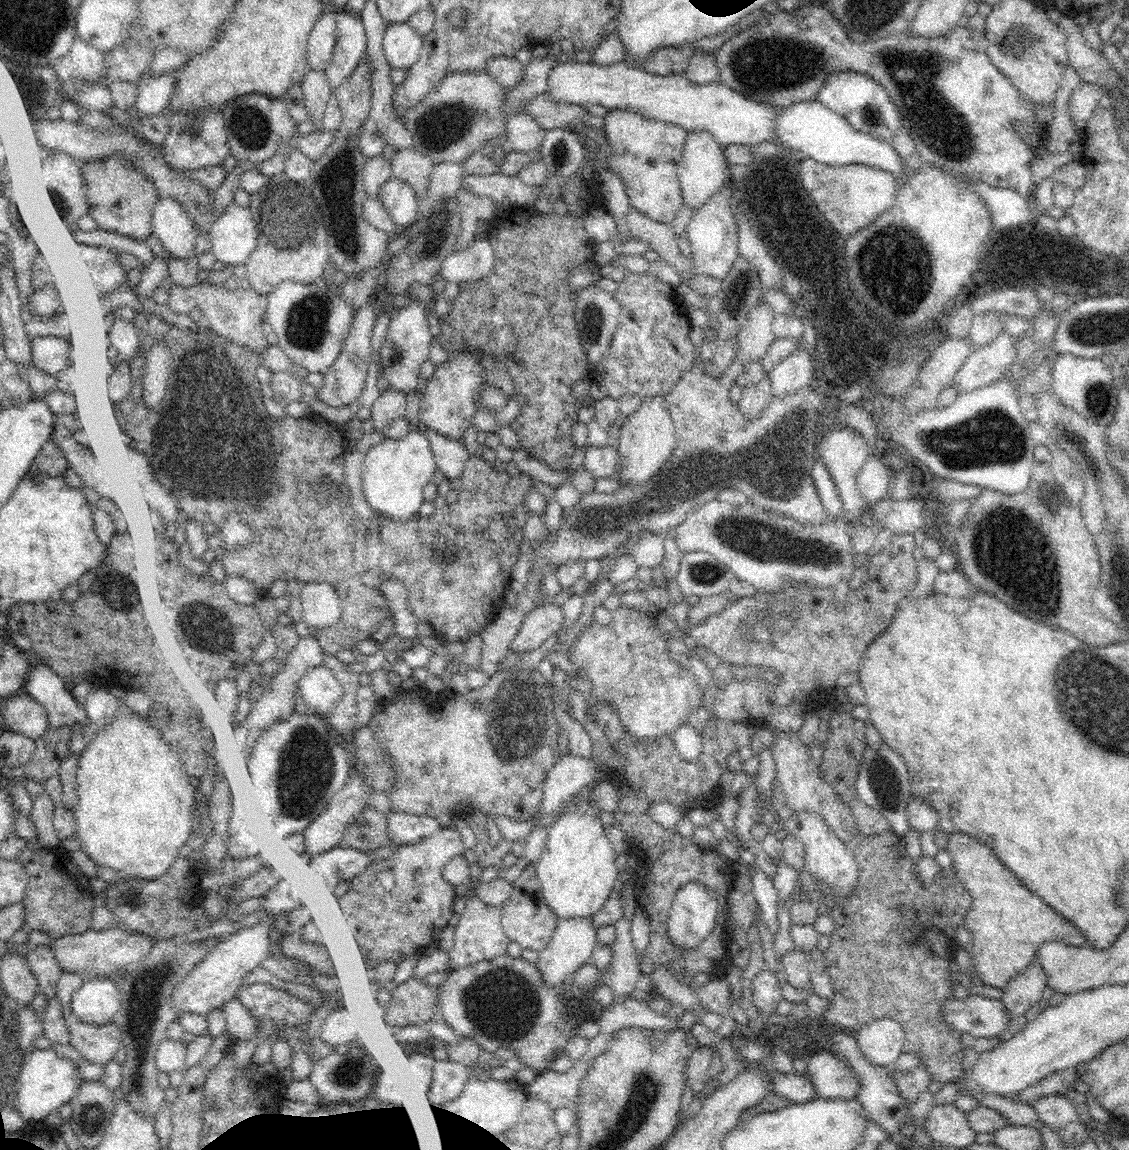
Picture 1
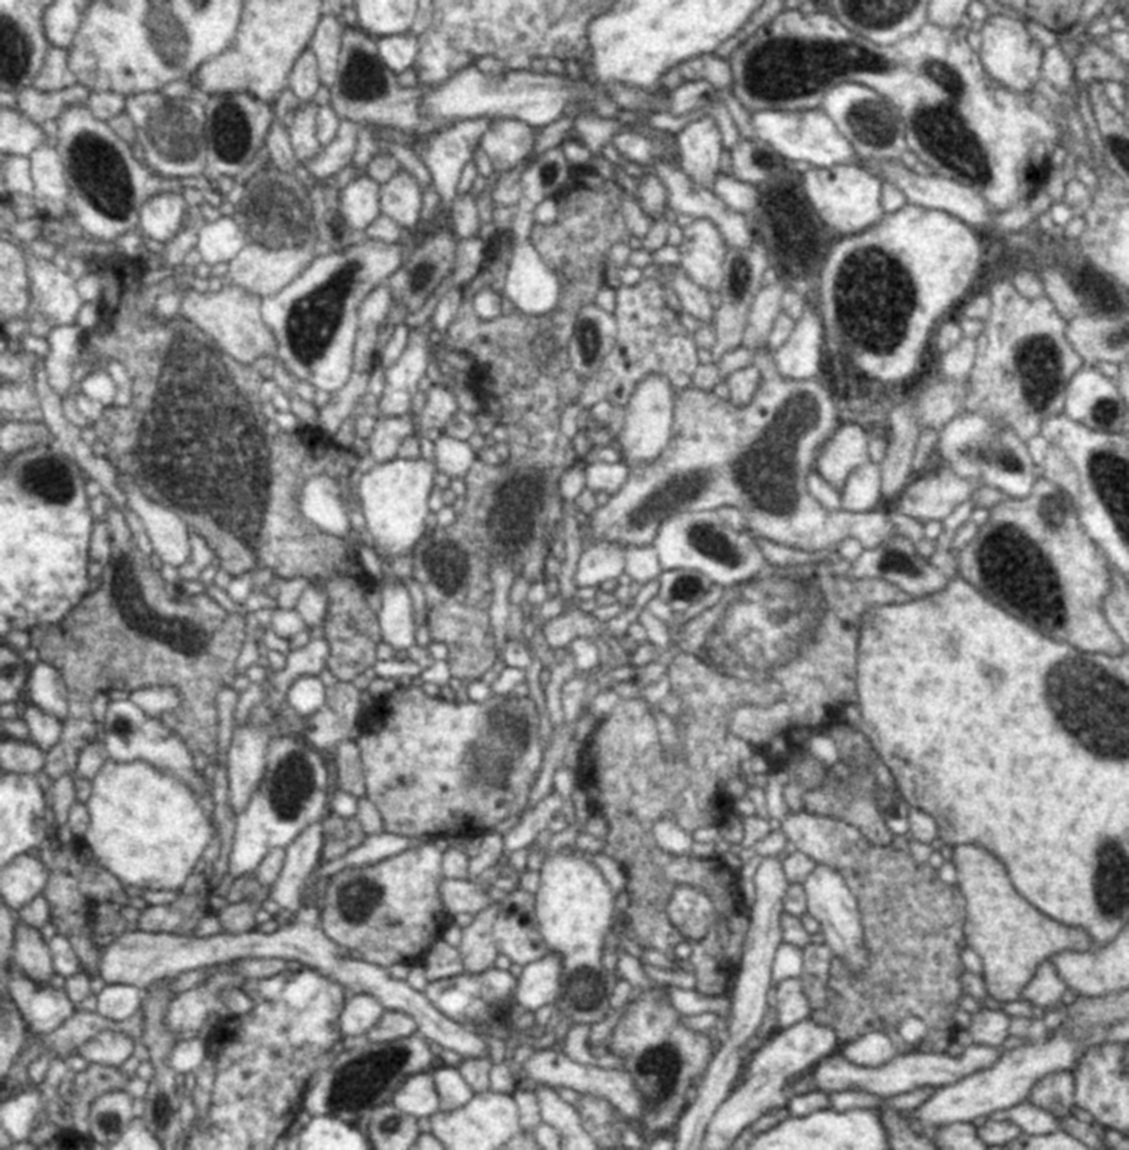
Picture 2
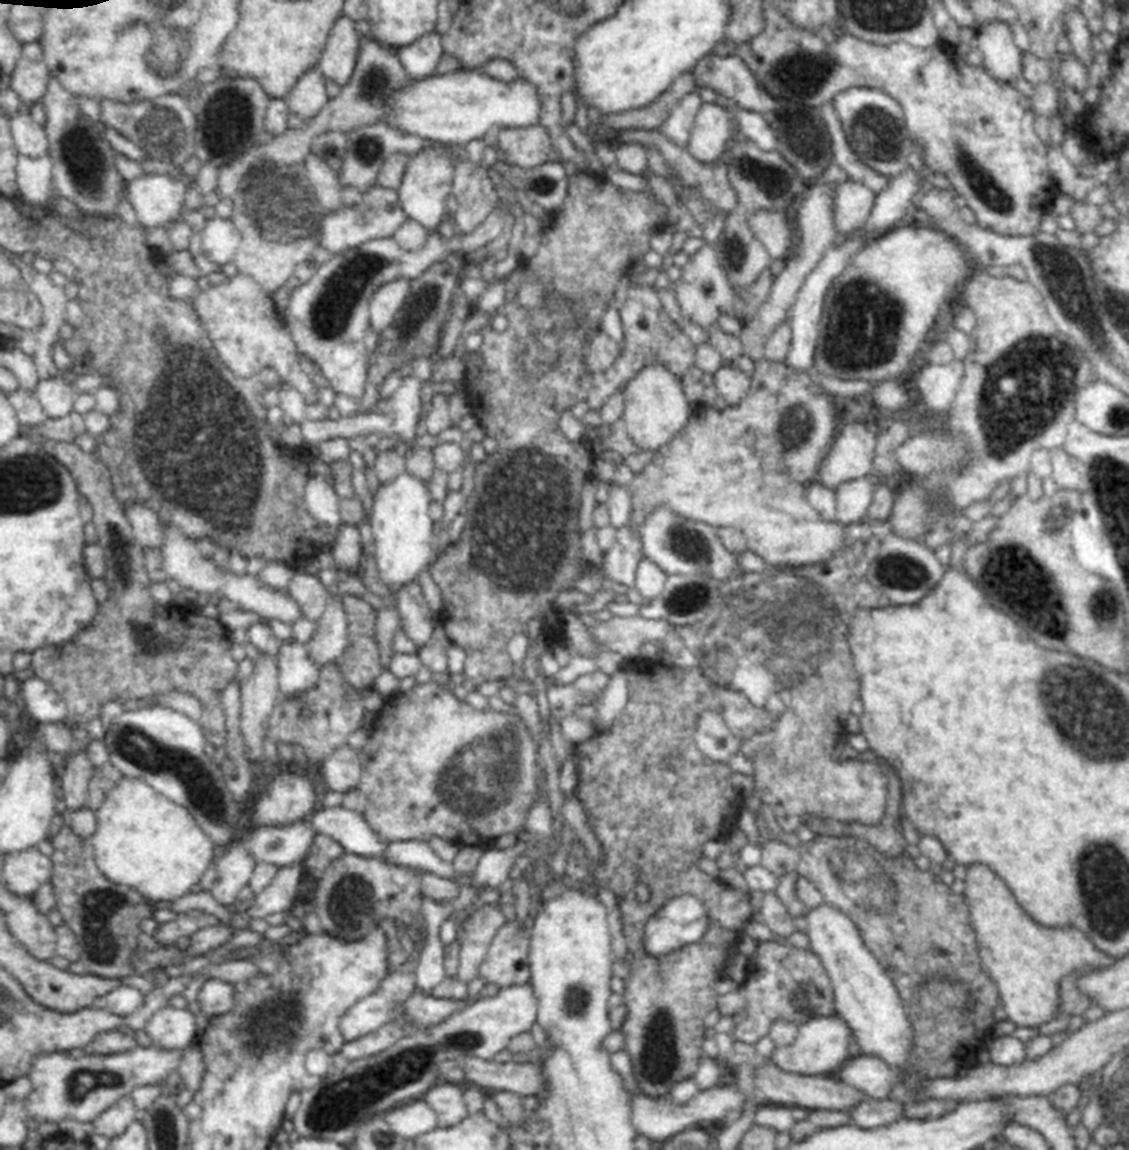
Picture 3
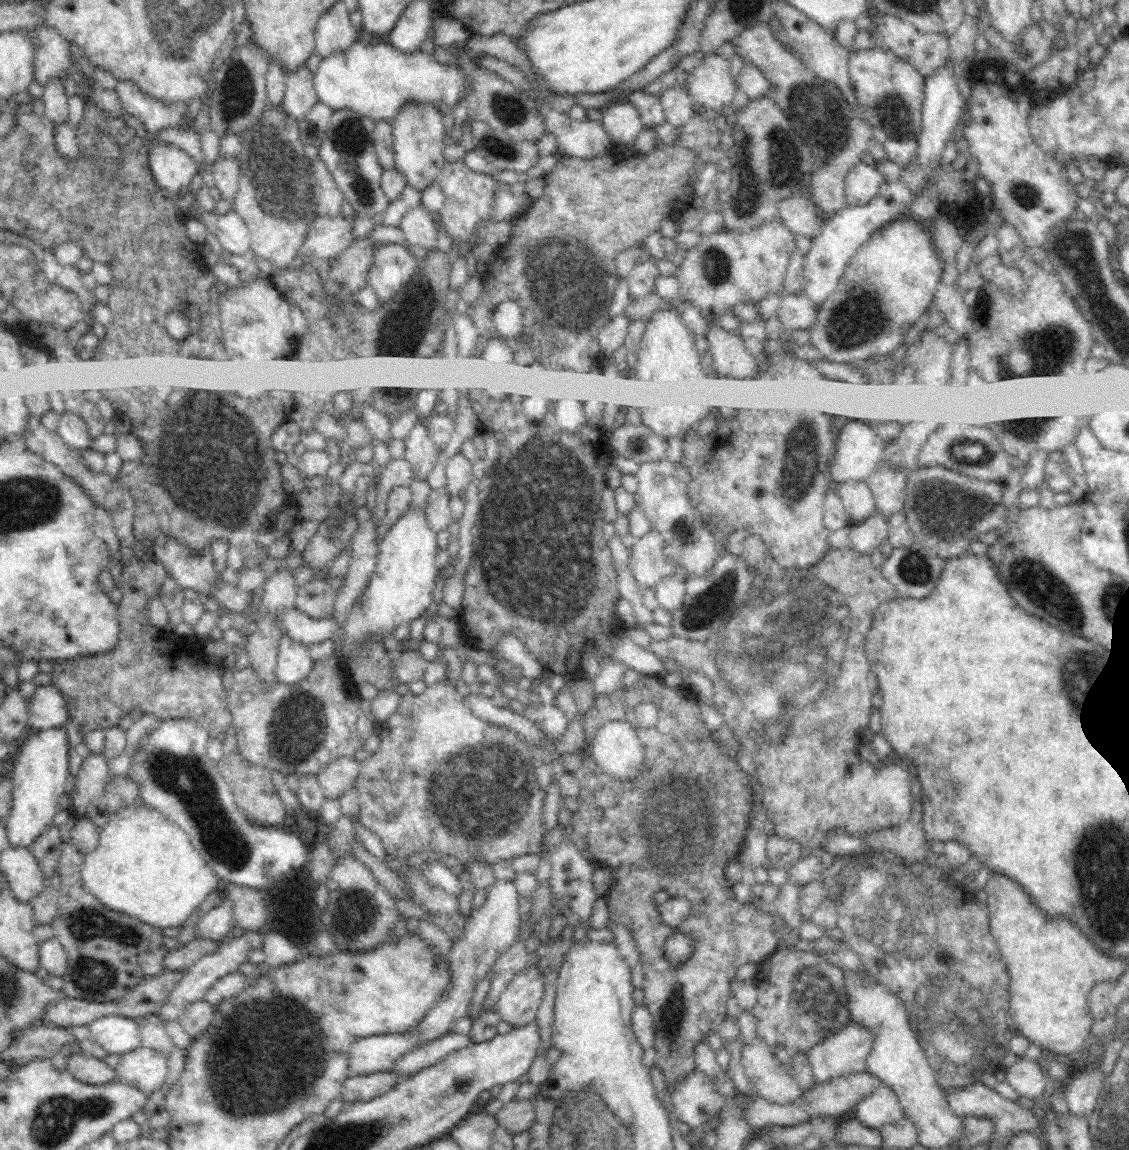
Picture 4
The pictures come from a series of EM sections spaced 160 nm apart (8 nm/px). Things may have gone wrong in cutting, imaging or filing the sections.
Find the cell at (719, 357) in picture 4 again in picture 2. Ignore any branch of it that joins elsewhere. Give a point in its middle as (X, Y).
(743, 384)

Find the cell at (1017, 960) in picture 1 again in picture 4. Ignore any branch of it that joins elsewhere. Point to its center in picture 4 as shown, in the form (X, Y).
(1052, 970)

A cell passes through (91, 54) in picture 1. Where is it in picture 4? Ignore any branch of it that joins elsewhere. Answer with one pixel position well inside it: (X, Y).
(51, 59)

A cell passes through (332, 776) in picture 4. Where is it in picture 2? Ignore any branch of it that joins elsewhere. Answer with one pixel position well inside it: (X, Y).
(347, 758)

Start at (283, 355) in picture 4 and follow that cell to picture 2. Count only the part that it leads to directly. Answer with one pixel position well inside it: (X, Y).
(232, 317)

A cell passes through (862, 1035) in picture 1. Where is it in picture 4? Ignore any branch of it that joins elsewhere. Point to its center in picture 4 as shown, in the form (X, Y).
(884, 1108)

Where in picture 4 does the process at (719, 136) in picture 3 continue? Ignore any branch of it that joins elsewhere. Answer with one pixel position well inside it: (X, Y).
(712, 86)

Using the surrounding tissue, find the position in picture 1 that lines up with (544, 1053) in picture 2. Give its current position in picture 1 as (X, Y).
(551, 1050)

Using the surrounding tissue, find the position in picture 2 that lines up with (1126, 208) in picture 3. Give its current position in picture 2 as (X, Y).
(1128, 202)

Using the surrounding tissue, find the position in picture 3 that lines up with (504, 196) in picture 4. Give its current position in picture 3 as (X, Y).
(519, 223)

